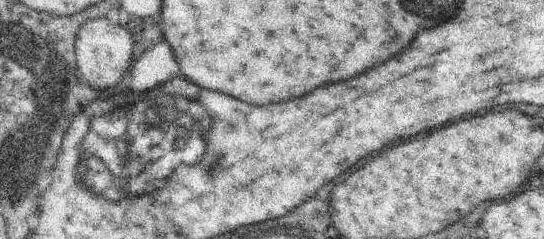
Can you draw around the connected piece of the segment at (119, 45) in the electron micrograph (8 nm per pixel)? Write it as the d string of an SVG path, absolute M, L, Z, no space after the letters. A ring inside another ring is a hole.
M103 18L85 22L79 28L79 34L75 38L75 62L79 74L87 80L91 88L97 90L109 90L111 86L117 86L129 72L131 62L131 48L133 40L131 34L119 26L111 26L111 22L105 22Z

